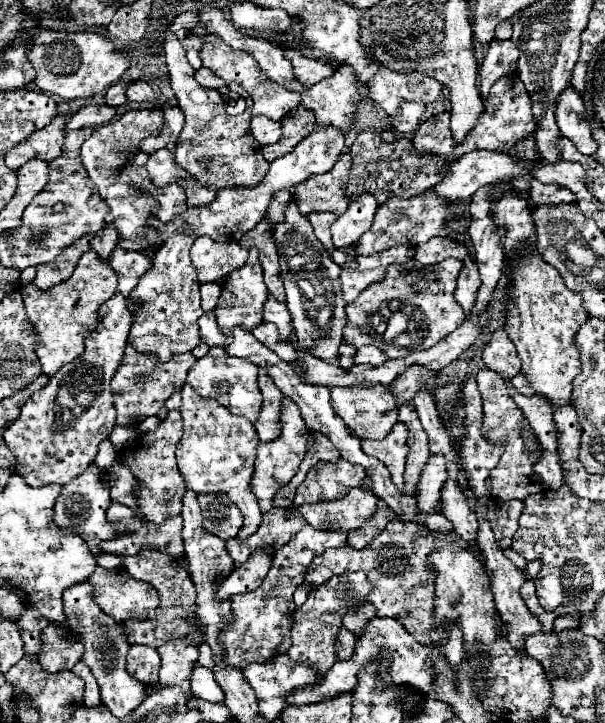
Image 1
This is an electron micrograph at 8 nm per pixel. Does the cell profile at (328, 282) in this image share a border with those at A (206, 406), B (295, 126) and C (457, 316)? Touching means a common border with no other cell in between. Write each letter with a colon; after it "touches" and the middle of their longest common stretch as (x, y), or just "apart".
A: apart
B: apart
C: touches (345, 322)

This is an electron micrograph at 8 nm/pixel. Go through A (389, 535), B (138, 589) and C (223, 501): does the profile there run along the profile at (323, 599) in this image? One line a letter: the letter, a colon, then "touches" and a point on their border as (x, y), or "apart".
A: touches (349, 570)
B: apart
C: apart

